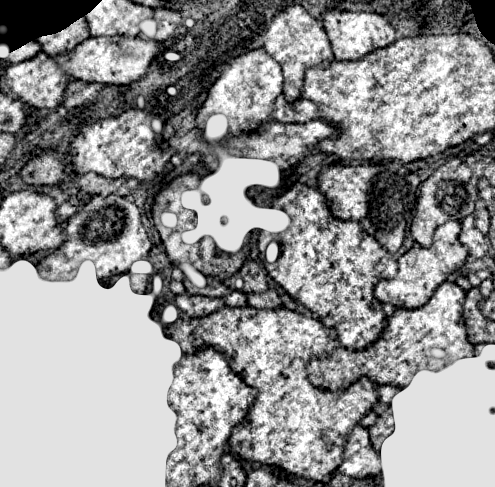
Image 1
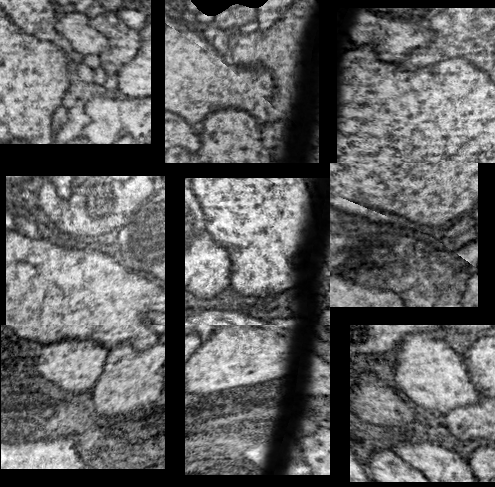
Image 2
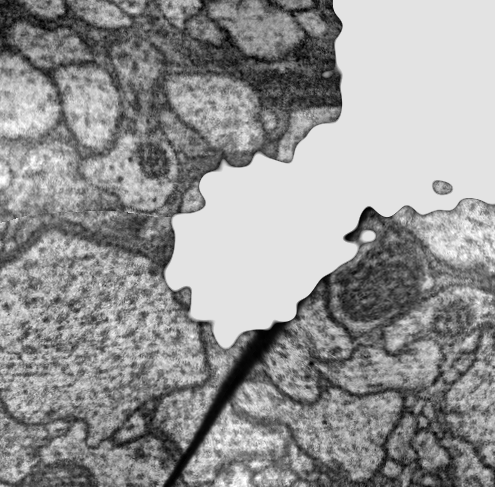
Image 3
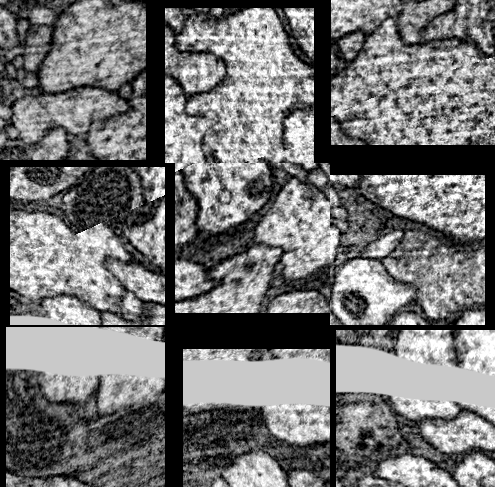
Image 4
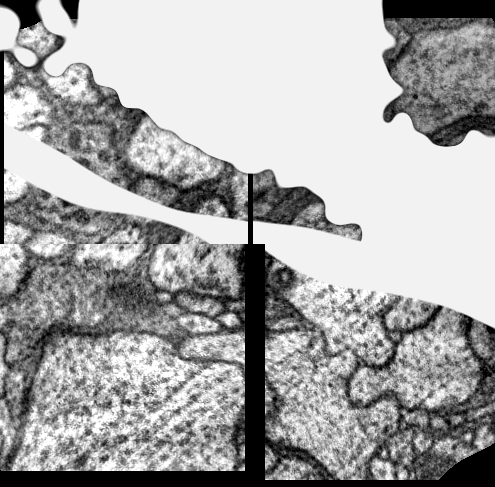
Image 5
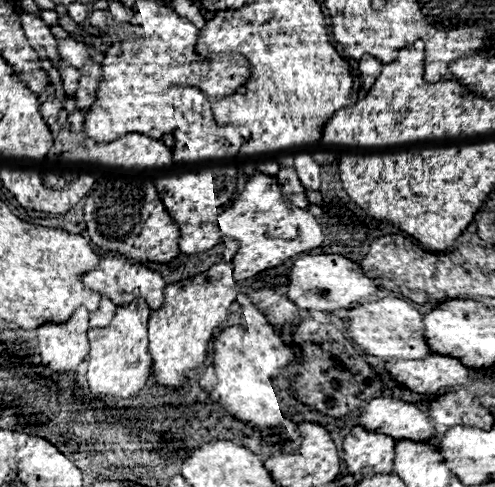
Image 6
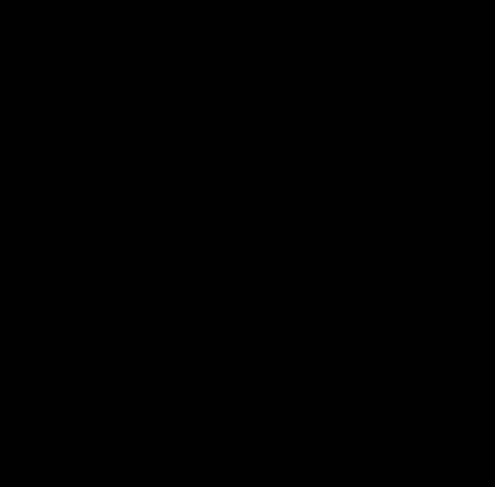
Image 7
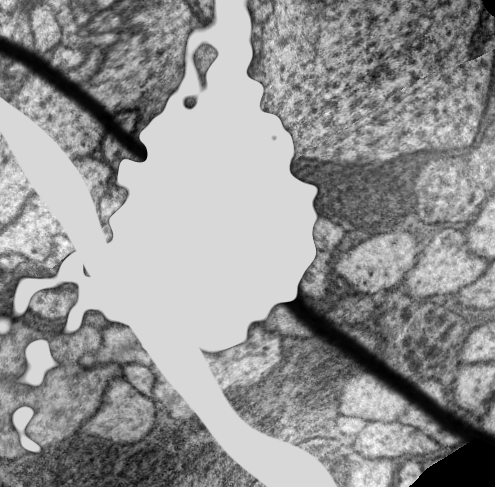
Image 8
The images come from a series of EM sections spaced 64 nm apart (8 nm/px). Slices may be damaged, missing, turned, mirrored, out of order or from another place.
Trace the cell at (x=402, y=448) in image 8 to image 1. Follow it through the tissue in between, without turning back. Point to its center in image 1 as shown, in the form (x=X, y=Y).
(x=106, y=13)

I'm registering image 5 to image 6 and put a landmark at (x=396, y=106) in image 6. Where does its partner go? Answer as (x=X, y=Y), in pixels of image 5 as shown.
(x=200, y=438)

